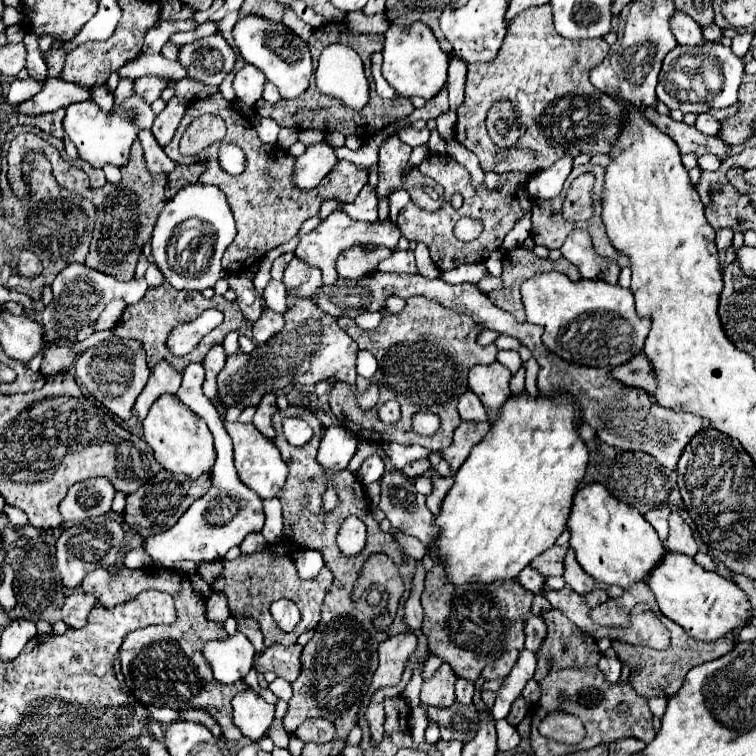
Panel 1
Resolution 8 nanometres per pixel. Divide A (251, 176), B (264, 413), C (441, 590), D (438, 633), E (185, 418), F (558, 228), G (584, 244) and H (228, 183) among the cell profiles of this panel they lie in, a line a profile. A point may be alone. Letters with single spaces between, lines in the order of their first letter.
A H
B
C D
E
F
G

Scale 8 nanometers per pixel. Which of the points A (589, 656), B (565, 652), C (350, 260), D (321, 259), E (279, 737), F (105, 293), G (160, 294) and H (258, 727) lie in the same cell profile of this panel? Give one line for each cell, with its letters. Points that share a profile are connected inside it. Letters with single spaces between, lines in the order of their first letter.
A B
C
D
E
F
G
H

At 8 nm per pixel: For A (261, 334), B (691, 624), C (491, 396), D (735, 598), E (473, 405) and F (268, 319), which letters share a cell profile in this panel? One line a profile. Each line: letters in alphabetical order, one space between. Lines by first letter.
A F
B D
C
E

